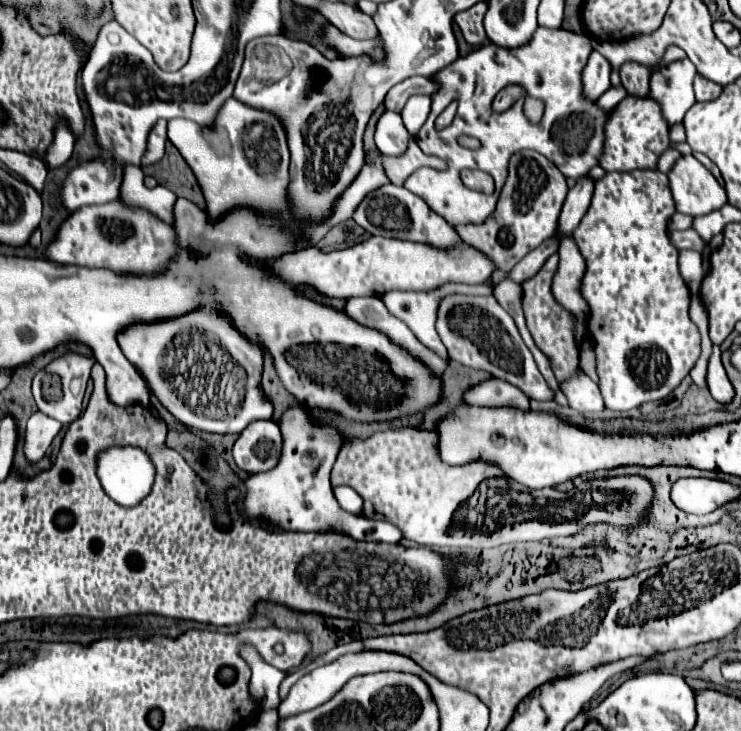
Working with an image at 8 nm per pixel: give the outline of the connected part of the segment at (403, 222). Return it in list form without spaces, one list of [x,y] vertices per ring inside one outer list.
[[[385,185],[369,193],[357,207],[353,221],[361,225],[365,231],[369,231],[371,235],[393,237],[393,239],[403,239],[413,243],[427,243],[437,249],[449,249],[461,243],[461,237],[457,235],[453,225],[449,225],[441,215],[431,211],[429,205],[425,205],[423,199],[419,199],[415,193],[397,185]]]

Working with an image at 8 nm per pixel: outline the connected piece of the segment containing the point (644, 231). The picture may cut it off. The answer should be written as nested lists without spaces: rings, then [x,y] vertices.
[[[635,169],[635,171],[629,171],[629,173],[613,171],[613,173],[607,173],[603,179],[595,181],[591,205],[589,205],[585,217],[581,219],[579,227],[573,231],[573,239],[577,243],[577,249],[583,255],[585,265],[587,265],[579,291],[583,295],[583,299],[587,301],[589,309],[591,309],[587,325],[589,325],[589,335],[593,339],[593,351],[595,351],[595,359],[597,359],[599,389],[601,389],[605,407],[613,409],[613,411],[629,411],[633,407],[639,407],[641,403],[665,399],[681,383],[681,379],[685,375],[689,375],[689,371],[695,367],[695,363],[701,355],[701,335],[699,335],[697,325],[689,319],[689,289],[687,289],[683,277],[679,275],[677,249],[673,247],[673,243],[669,241],[669,235],[667,235],[667,223],[669,223],[669,217],[673,213],[675,213],[675,201],[673,201],[673,195],[671,195],[671,189],[669,189],[669,179],[667,179],[665,173],[661,173],[659,169]]]

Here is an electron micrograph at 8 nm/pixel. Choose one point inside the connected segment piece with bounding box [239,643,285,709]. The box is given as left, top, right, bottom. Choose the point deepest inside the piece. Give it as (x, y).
(265, 682)

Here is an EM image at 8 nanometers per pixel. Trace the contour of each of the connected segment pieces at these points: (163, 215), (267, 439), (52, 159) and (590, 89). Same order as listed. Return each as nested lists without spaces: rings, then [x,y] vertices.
[[[135,165],[123,167],[123,185],[119,191],[119,199],[121,203],[129,203],[131,207],[139,207],[153,213],[169,225],[173,225],[175,221],[173,206],[177,199],[176,195],[163,185],[147,189],[143,185],[143,171]]]
[[[261,419],[261,421],[249,423],[249,427],[245,427],[245,431],[239,435],[239,439],[233,445],[233,459],[239,469],[243,469],[247,473],[263,473],[277,465],[277,439],[270,435],[281,435],[281,431],[277,429],[277,423],[273,419]]]
[[[61,123],[57,127],[51,151],[49,147],[45,157],[43,157],[47,167],[53,169],[65,164],[69,160],[68,155],[71,155],[71,151],[73,151],[73,143],[75,143],[73,133],[69,131],[69,127],[65,123]]]
[[[597,51],[591,53],[585,69],[583,69],[583,91],[589,99],[599,99],[601,93],[605,93],[611,87],[609,81],[611,75],[611,63]]]

